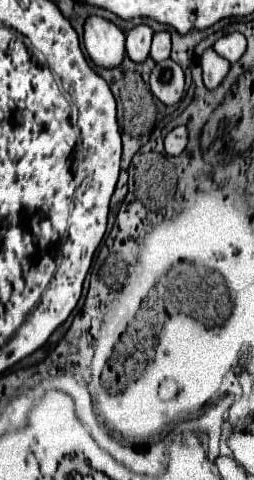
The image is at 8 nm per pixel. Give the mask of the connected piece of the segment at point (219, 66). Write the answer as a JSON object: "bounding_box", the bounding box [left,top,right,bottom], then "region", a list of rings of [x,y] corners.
{"bounding_box":[199,48,229,90],"region":[[[207,48],[207,50],[201,54],[199,66],[201,66],[201,70],[203,70],[203,82],[205,82],[205,86],[207,86],[209,90],[217,88],[217,86],[223,82],[223,78],[227,76],[227,72],[229,72],[229,62],[223,60],[223,56],[215,54],[213,48]]]}

